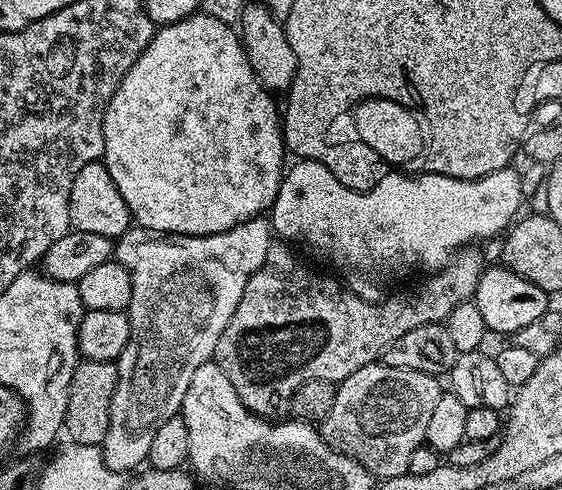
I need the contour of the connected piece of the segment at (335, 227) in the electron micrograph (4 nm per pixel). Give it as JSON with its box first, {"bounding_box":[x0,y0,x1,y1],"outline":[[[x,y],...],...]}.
{"bounding_box":[268,160,522,302],"outline":[[[298,160],[293,164],[295,166],[291,170],[289,167],[283,173],[282,182],[276,192],[276,200],[268,211],[268,221],[273,233],[282,240],[307,238],[308,241],[315,242],[318,246],[323,246],[330,253],[331,260],[346,273],[346,278],[350,281],[350,286],[348,286],[349,293],[355,294],[357,298],[362,298],[365,302],[378,302],[384,294],[382,282],[388,281],[393,274],[398,274],[401,270],[426,270],[422,272],[441,270],[462,247],[477,243],[479,241],[477,238],[487,240],[501,235],[515,221],[516,215],[519,213],[517,210],[522,206],[522,178],[514,171],[514,168],[497,170],[483,178],[449,178],[443,174],[432,174],[429,172],[421,172],[422,174],[418,174],[413,178],[410,174],[391,172],[383,176],[371,190],[353,190],[344,184],[340,184],[340,180],[336,180],[336,176],[332,176],[332,172],[324,164],[313,160]]]}

